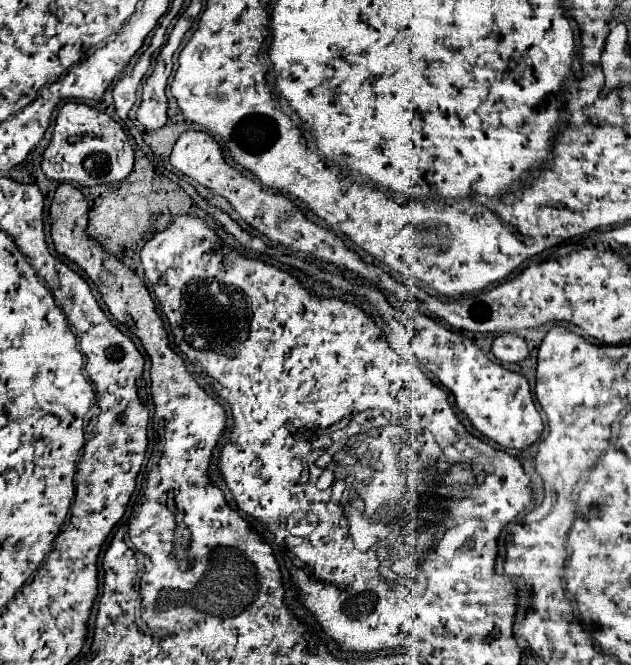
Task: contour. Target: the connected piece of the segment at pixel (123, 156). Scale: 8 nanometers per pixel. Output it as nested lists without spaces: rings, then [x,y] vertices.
[[[66,102],[56,116],[52,140],[44,150],[40,168],[48,180],[70,182],[74,186],[96,186],[124,180],[134,166],[134,150],[122,126],[80,102]]]

